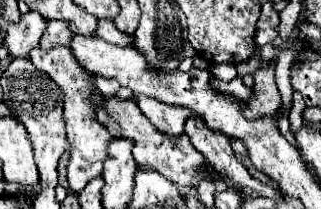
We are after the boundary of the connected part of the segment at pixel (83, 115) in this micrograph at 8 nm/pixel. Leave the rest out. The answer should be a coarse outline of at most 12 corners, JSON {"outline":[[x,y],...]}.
{"outline":[[70,48],[30,60],[64,92],[72,146],[68,182],[80,192],[102,174],[110,132],[96,120],[104,96]]}

